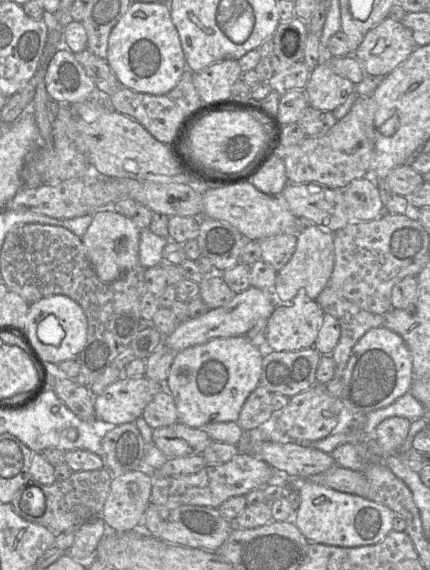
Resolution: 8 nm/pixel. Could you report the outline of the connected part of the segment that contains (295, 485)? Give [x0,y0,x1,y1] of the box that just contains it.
[287,478,396,547]

